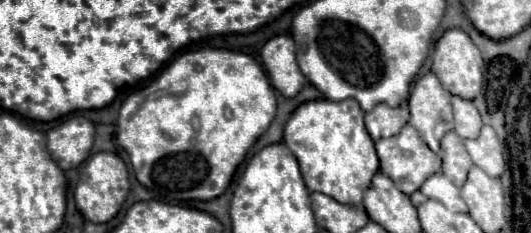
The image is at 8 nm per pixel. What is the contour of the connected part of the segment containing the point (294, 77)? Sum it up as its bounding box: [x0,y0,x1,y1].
[261,34,307,98]

